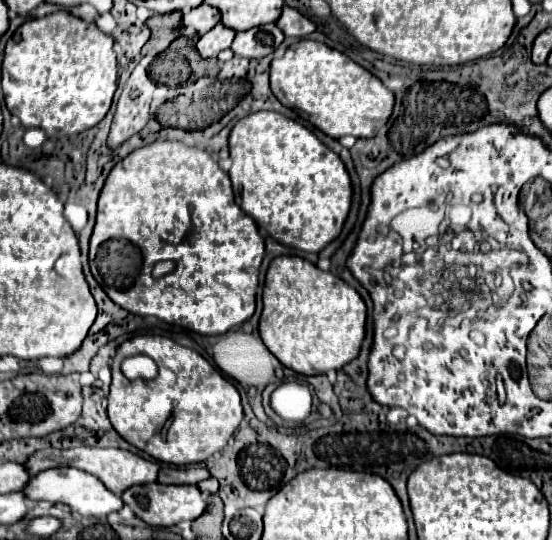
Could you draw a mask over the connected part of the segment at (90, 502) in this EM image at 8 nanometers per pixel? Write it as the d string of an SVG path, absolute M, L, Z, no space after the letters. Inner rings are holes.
M57 467L57 469L47 469L39 475L35 475L29 485L23 489L27 499L31 501L53 501L53 503L67 503L69 507L73 507L75 513L83 515L83 517L101 517L101 515L109 515L119 511L125 503L121 497L117 497L115 493L111 493L97 477L93 477L91 473L83 473L79 469L73 467Z

